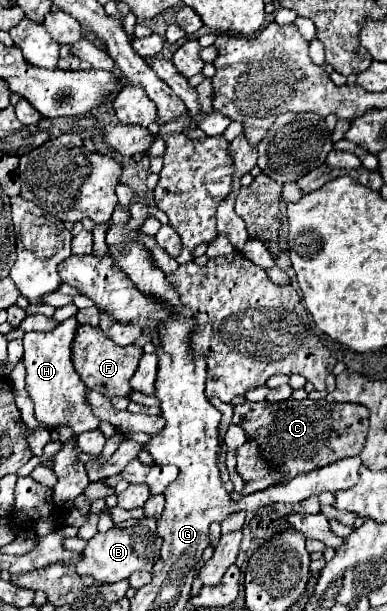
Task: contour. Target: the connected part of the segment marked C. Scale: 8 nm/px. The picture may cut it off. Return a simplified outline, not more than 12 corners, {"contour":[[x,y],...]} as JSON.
{"contour":[[326,399],[236,405],[288,483],[358,455],[368,409]]}

